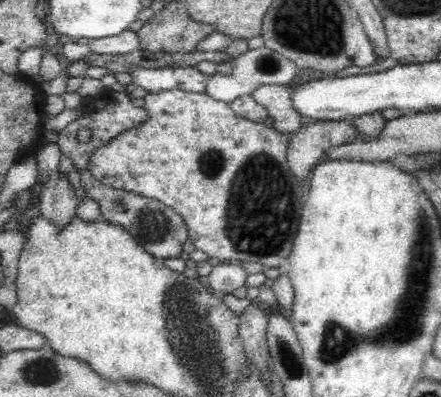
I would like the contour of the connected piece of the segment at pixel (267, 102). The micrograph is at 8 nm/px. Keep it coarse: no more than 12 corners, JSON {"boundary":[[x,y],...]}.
{"boundary":[[258,85],[250,91],[266,108],[275,130],[294,134],[305,121],[283,85]]}

